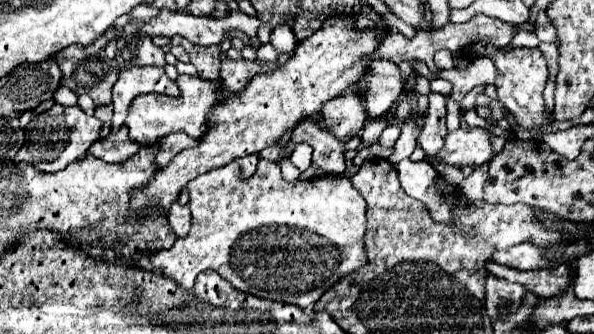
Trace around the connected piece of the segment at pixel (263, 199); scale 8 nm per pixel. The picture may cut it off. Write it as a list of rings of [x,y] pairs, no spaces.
[[[259,159],[259,165],[257,165],[257,171],[249,177],[249,179],[241,179],[241,167],[233,161],[225,167],[219,167],[219,169],[213,169],[205,175],[199,175],[197,179],[189,181],[187,183],[187,189],[189,189],[189,209],[191,209],[191,231],[187,237],[177,237],[177,241],[173,243],[171,249],[159,249],[159,251],[149,251],[147,253],[147,259],[153,263],[153,267],[157,267],[161,273],[165,273],[167,277],[175,279],[183,289],[191,289],[197,275],[207,271],[207,269],[213,269],[217,271],[223,279],[227,279],[235,289],[239,291],[245,291],[245,293],[253,293],[257,297],[263,297],[263,299],[277,299],[277,301],[287,301],[287,303],[293,303],[301,309],[313,305],[329,287],[333,287],[333,283],[337,283],[339,277],[343,275],[349,275],[353,271],[359,271],[361,267],[367,265],[367,251],[365,251],[365,225],[367,225],[367,219],[365,219],[365,199],[363,195],[353,187],[353,183],[345,177],[345,175],[321,175],[321,177],[313,177],[309,181],[295,181],[295,183],[289,183],[283,179],[281,175],[281,167],[273,161],[267,161],[267,159]]]

